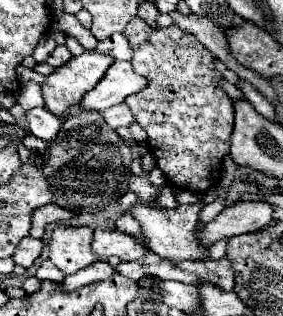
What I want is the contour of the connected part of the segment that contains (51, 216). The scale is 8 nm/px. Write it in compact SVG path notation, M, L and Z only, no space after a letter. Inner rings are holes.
M55 204L39 206L37 210L33 210L33 222L31 222L29 234L31 234L33 238L41 238L43 232L45 232L45 228L47 228L47 224L55 224L55 222L65 220L65 218L69 218L69 216L71 216L71 212L67 212L67 210L59 208L59 206L55 206Z

